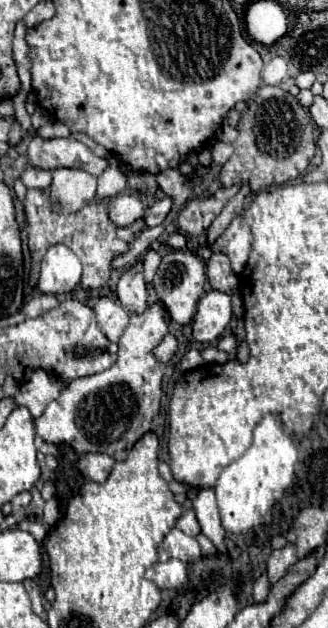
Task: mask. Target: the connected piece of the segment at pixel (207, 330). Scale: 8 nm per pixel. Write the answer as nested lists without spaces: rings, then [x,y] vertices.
[[[208,291],[196,309],[194,321],[192,321],[192,335],[200,343],[212,343],[218,339],[232,317],[232,305],[230,295],[220,291]]]

